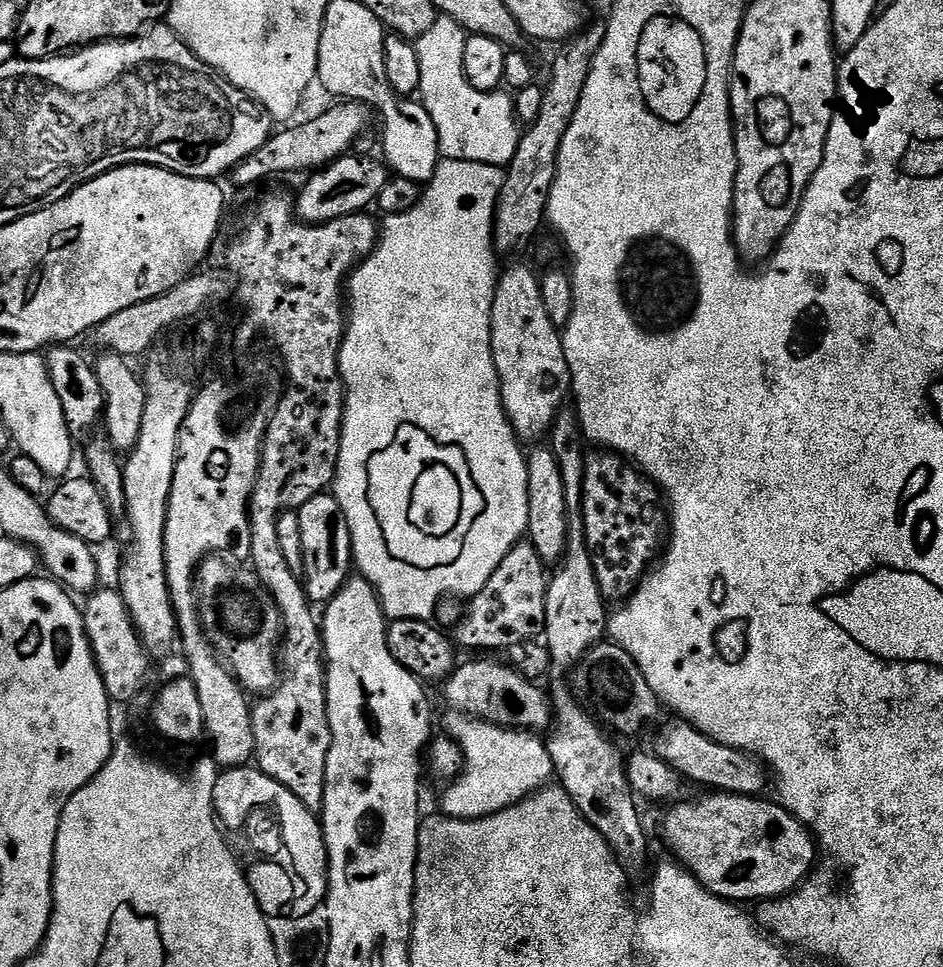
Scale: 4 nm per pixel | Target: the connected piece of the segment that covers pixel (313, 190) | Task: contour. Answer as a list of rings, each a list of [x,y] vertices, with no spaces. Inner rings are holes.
[[[345,154],[332,161],[331,164],[313,171],[307,177],[300,197],[295,197],[296,214],[305,224],[325,224],[334,222],[334,218],[346,218],[355,212],[371,209],[382,194],[382,186],[390,178],[387,164],[364,164],[360,156]]]

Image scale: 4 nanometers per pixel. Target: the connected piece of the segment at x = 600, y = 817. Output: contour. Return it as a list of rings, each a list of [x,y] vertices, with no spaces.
[[[567,683],[556,684],[550,688],[550,703],[555,723],[557,725],[560,723],[560,729],[552,737],[547,737],[546,740],[550,758],[553,760],[555,779],[570,794],[570,798],[578,806],[583,817],[602,834],[604,841],[610,846],[611,852],[616,856],[616,861],[622,866],[624,872],[627,872],[629,877],[636,878],[645,872],[648,864],[648,838],[636,804],[638,797],[628,781],[625,753],[620,753],[612,745],[611,738],[613,739],[613,737],[601,727],[596,717],[577,700],[576,693]]]

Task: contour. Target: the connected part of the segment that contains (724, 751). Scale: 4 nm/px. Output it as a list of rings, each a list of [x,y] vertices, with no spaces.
[[[675,719],[675,724],[664,729],[650,745],[651,751],[659,760],[664,760],[685,781],[693,780],[701,784],[701,789],[717,792],[732,792],[735,796],[765,795],[764,787],[770,784],[770,772],[764,761],[748,752],[734,750],[730,746],[722,746],[722,742],[714,742],[706,734],[702,734],[693,724],[686,720]]]

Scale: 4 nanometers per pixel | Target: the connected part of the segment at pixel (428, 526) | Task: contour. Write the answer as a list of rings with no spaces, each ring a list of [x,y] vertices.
[[[440,14],[437,15],[434,26],[430,26],[430,30],[426,30],[426,34],[422,34],[422,38],[415,41],[418,66],[422,70],[418,99],[430,114],[430,118],[434,118],[443,159],[432,179],[421,191],[420,201],[413,208],[383,217],[384,224],[382,220],[378,228],[376,248],[361,264],[352,269],[346,281],[346,327],[344,341],[340,347],[340,381],[344,383],[344,425],[340,431],[334,495],[350,530],[355,571],[370,582],[389,621],[431,621],[441,600],[476,596],[482,586],[490,582],[490,574],[498,570],[502,558],[506,558],[509,550],[525,539],[528,531],[528,461],[525,449],[520,449],[521,441],[504,412],[500,379],[492,353],[492,303],[498,279],[498,253],[492,242],[492,223],[496,220],[496,204],[500,200],[500,188],[504,184],[505,173],[503,167],[495,168],[492,164],[507,166],[514,158],[522,135],[522,124],[516,118],[516,106],[507,91],[483,92],[470,86],[462,62],[468,38],[469,33],[464,31],[459,22]]]

